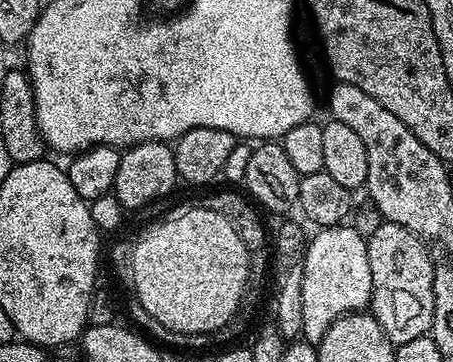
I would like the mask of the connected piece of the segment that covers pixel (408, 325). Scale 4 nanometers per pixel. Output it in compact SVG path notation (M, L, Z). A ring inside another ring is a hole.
M383 221L366 242L368 247L368 267L372 267L372 295L370 296L369 312L380 323L386 338L400 346L411 339L427 336L436 324L436 302L434 299L434 268L432 259L426 250L426 244L412 231L400 227L391 221Z

